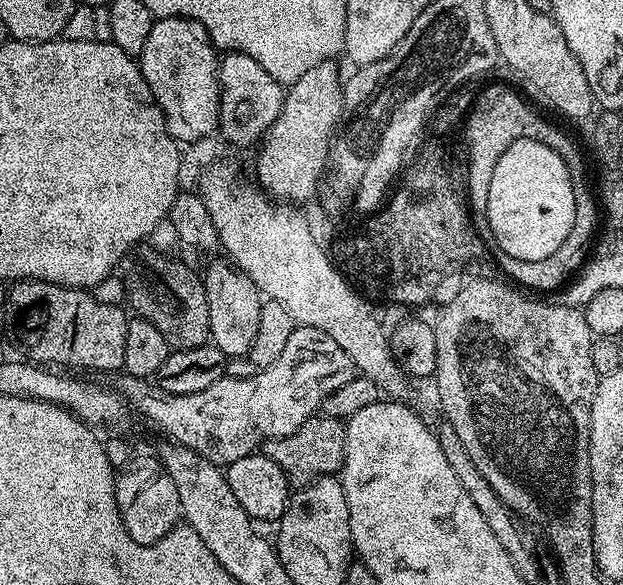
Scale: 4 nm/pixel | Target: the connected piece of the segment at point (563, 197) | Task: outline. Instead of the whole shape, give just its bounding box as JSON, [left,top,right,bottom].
[488,136,574,260]

